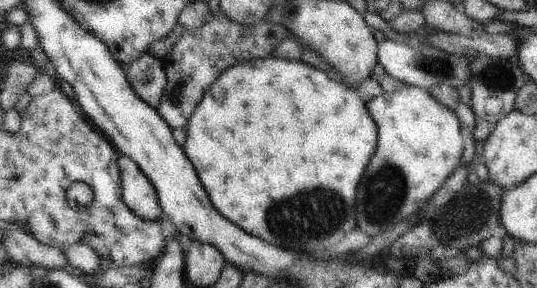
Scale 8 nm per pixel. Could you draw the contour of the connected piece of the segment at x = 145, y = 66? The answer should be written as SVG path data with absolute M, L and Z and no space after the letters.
M146 52L126 67L125 74L134 93L156 109L167 82L163 61Z

